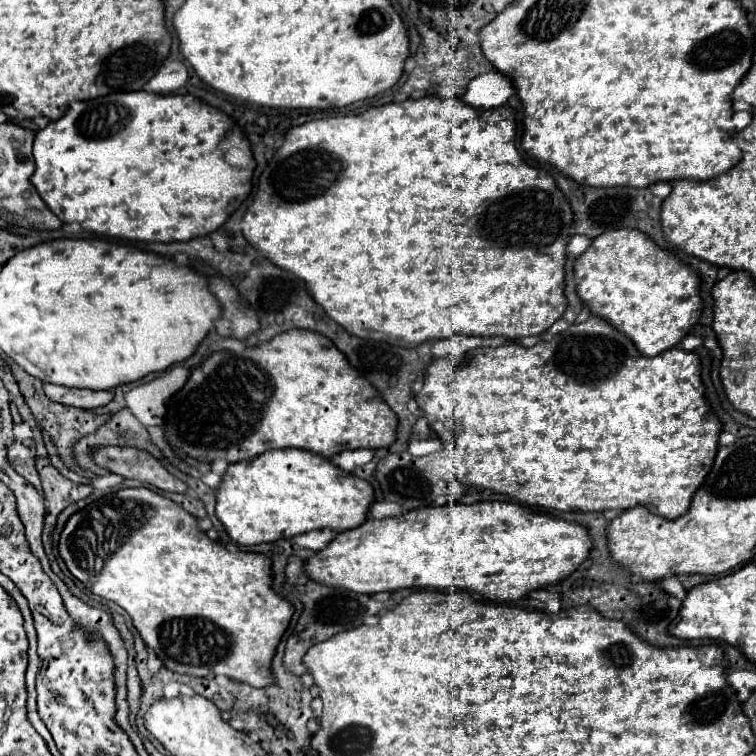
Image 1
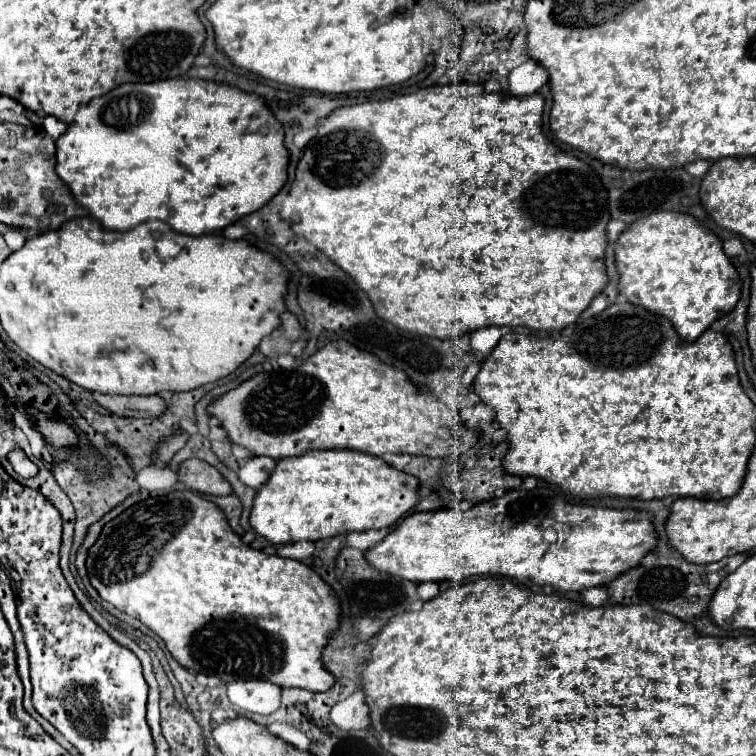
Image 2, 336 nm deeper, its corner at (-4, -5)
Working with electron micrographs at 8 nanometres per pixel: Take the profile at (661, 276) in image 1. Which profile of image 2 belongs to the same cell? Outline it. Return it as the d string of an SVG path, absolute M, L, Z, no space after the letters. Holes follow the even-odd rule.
M657 212L653 216L635 220L615 242L615 266L619 272L619 294L627 302L671 320L673 328L685 342L697 340L719 316L729 314L739 300L741 278L725 256L721 240L687 214Z

